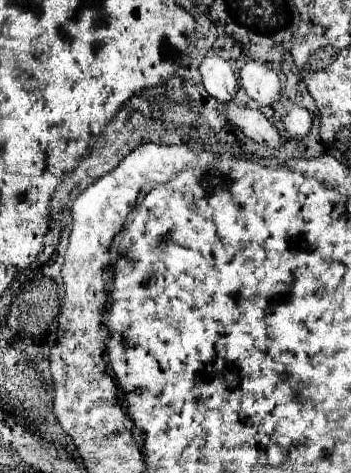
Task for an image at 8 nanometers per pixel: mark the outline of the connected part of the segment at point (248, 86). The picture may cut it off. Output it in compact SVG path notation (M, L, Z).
M246 61L240 69L242 89L258 103L258 105L272 105L280 99L280 81L278 75L260 61Z

